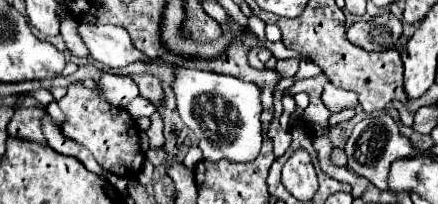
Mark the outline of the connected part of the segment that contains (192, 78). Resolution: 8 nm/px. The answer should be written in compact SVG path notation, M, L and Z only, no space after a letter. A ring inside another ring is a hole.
M177 69L177 81L173 83L173 91L177 97L177 109L179 115L183 119L183 123L199 137L199 149L203 151L203 157L209 161L253 161L259 155L259 149L263 145L263 131L261 131L261 113L263 113L263 103L261 103L261 91L259 85L255 85L253 81L243 81L231 75L223 75L223 73L215 73L215 71L199 71L199 69ZM201 95L217 95L223 97L227 103L233 105L233 109L239 113L239 129L237 135L227 143L221 141L219 145L215 145L211 139L207 139L203 135L203 131L199 129L199 119L195 115L195 105L199 103Z

